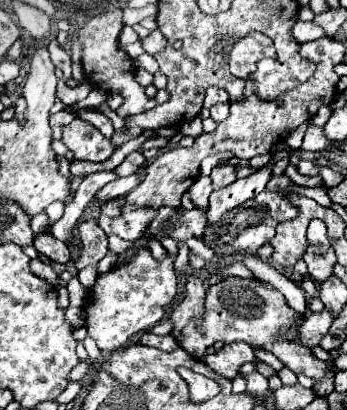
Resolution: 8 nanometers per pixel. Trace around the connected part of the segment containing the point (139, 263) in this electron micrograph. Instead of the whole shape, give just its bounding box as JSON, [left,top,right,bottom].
[83,251,177,353]

